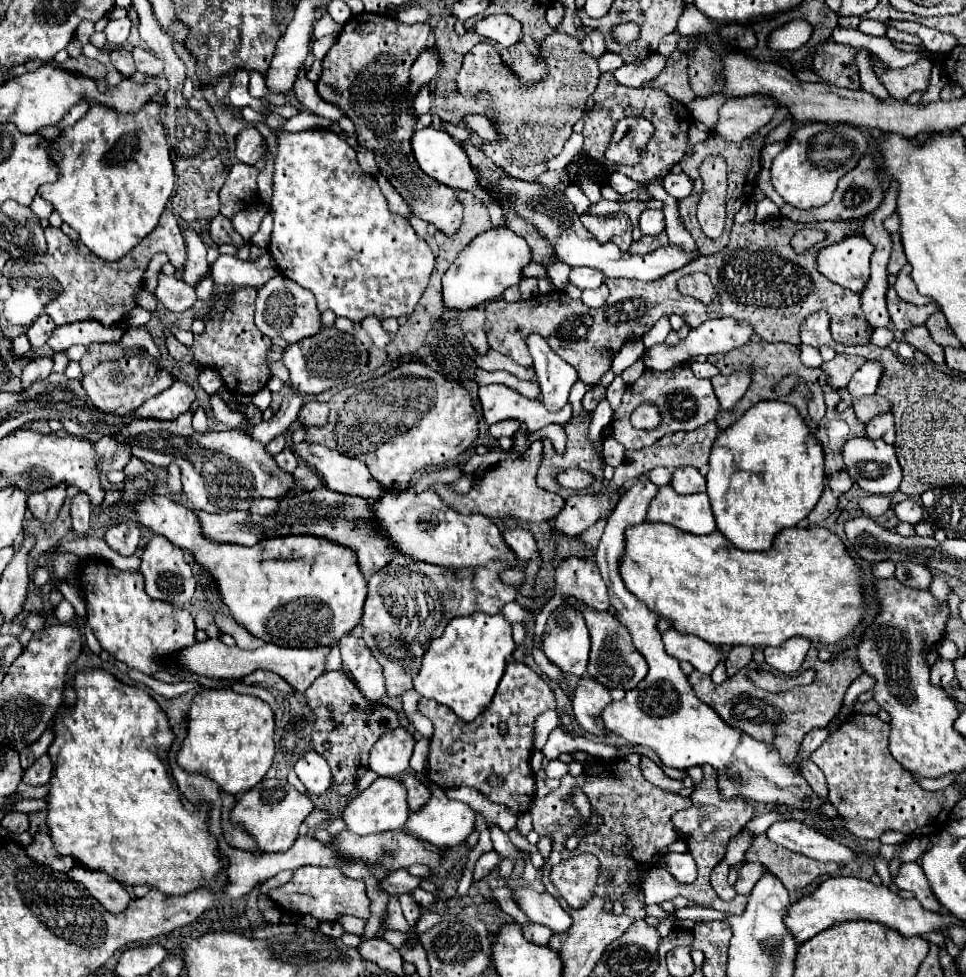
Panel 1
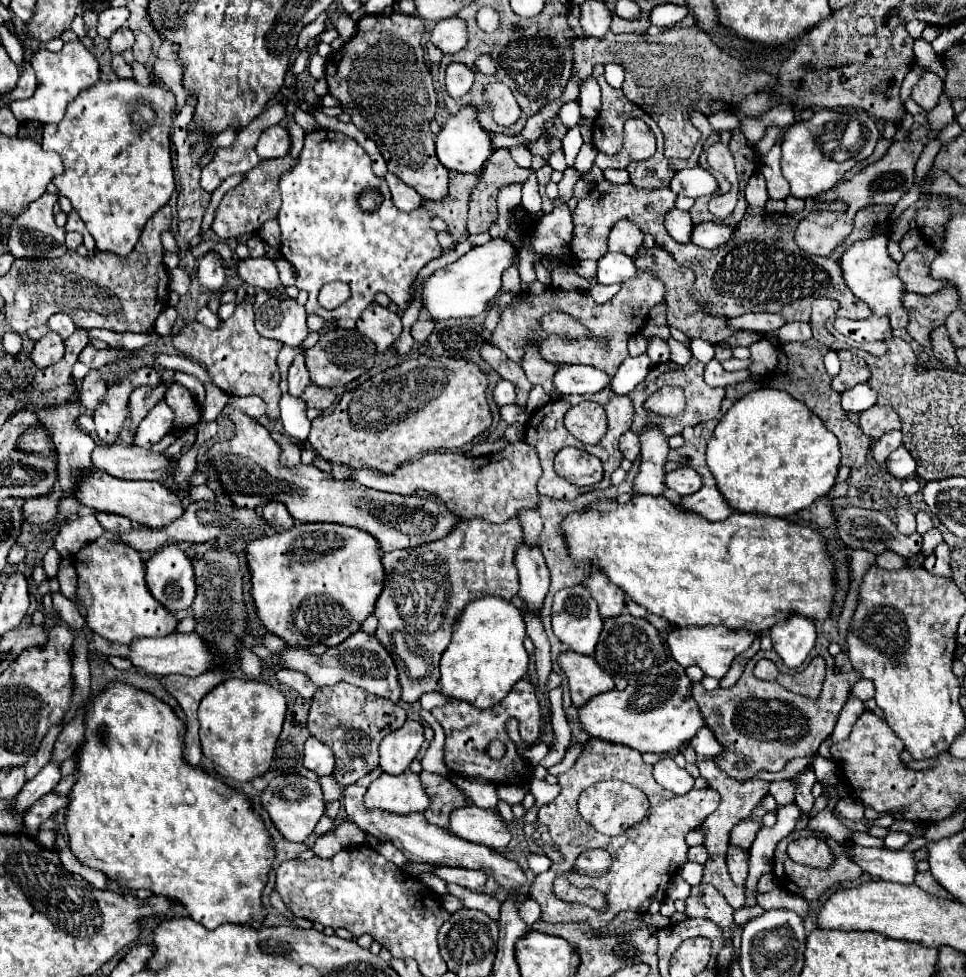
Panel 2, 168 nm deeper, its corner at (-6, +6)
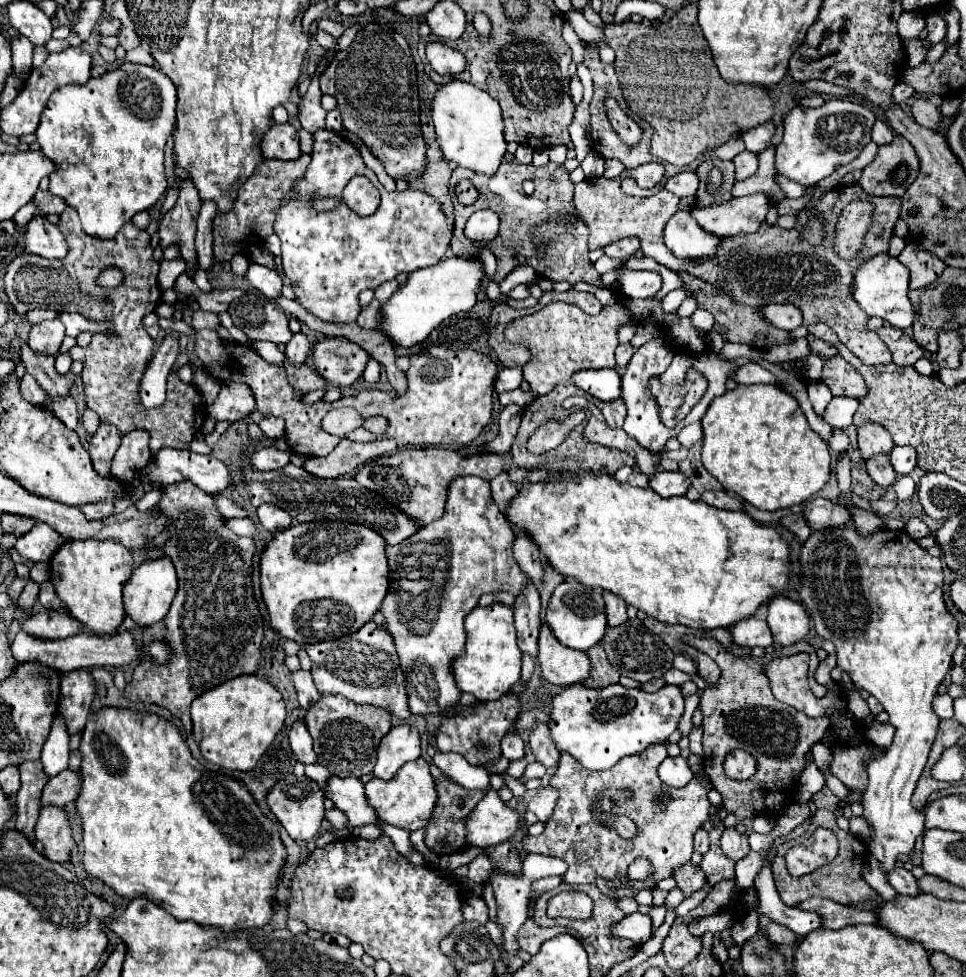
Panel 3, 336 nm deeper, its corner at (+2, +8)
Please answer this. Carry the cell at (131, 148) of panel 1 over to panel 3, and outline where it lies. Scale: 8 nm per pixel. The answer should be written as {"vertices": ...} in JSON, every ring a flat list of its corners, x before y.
{"vertices":[[123,63,85,85,53,93,35,135,45,157,55,163,49,191,77,209,87,235,113,239,135,213,149,209,165,193,163,153,167,137,177,129,175,105,173,81,139,63]]}

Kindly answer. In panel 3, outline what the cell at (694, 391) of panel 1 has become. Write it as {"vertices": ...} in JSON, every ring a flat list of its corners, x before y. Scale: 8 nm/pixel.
{"vertices":[[689,369,685,385,671,385,665,387,659,383,657,377,649,381,651,393,659,403,659,417,665,427,675,427,685,415,693,409,693,405,703,397,707,391,707,379,697,369]]}

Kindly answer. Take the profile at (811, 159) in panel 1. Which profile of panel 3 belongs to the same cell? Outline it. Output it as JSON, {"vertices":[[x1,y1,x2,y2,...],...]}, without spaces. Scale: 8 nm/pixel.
{"vertices":[[829,99,821,107,793,107,783,125,783,139,777,145,775,171,805,187,829,177,837,167,851,163,859,155,859,147,871,141,871,127,877,121,873,109,859,101]]}

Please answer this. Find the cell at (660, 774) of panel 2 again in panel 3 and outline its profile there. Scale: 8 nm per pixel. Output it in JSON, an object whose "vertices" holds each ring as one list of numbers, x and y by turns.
{"vertices":[[667,757,659,765,659,777,671,787,685,787,693,779,693,771,687,765,685,757]]}

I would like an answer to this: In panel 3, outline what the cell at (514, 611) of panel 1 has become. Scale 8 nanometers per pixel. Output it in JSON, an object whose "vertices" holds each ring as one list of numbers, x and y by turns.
{"vertices":[[537,723,533,727,533,733,531,733,531,739,529,739,529,745,533,749,533,755,535,755,535,761,541,763,543,767,551,769,551,767,557,767,557,761,559,761,559,751,553,747,553,741,549,737,549,727,545,723]]}

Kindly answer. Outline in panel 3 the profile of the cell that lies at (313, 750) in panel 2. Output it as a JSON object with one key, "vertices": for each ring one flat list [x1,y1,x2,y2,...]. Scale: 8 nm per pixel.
{"vertices":[[299,717,291,729,289,729,289,745,291,745,291,751,293,755,297,755,297,759,301,763,317,763,317,755,313,751,313,739,307,731,307,725,305,721]]}

